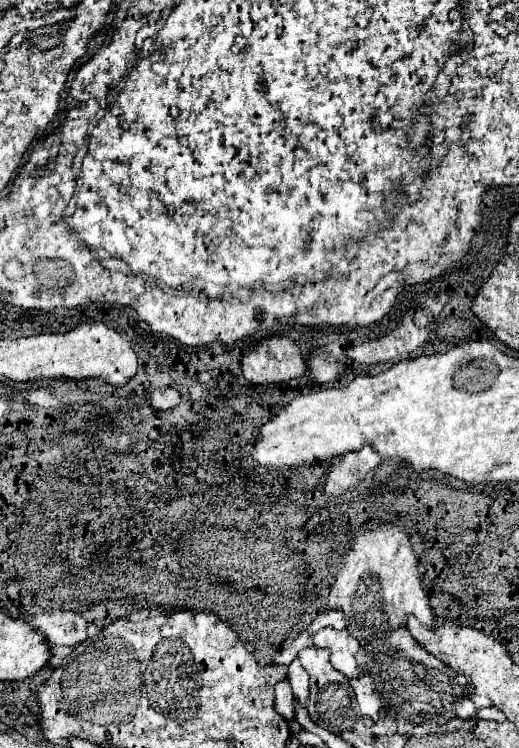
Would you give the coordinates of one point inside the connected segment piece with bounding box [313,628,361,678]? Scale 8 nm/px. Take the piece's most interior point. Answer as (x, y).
(343, 647)

